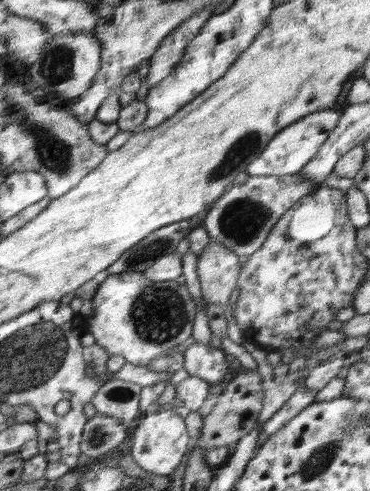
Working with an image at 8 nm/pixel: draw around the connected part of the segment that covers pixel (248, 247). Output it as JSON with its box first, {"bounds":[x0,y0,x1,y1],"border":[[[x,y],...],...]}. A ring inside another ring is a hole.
{"bounds":[204,173,320,255],"border":[[[300,173],[281,176],[248,176],[243,184],[224,192],[204,217],[204,229],[214,242],[224,244],[240,255],[252,255],[266,241],[270,230],[292,205],[320,185],[312,185]]]}

